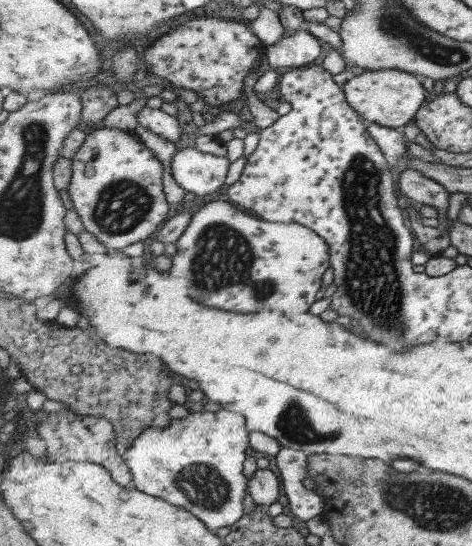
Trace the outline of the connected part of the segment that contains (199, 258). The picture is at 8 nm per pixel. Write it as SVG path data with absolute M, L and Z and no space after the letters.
M217 201L216 204L207 203L205 207L198 210L196 215L192 217L192 223L184 231L184 235L177 241L176 246L176 254L171 259L170 273L176 273L178 277L188 277L188 279L192 279L192 273L194 273L196 283L194 281L190 281L190 283L192 283L192 297L196 297L196 301L208 301L208 305L216 305L218 309L228 309L228 311L236 311L236 313L258 313L258 311L264 310L280 310L294 314L306 313L316 303L316 295L322 289L322 277L331 266L330 245L324 238L320 237L316 230L312 230L312 227L294 222L270 222L267 219L256 219L256 217L250 217L248 213L236 209L234 203L230 201Z

